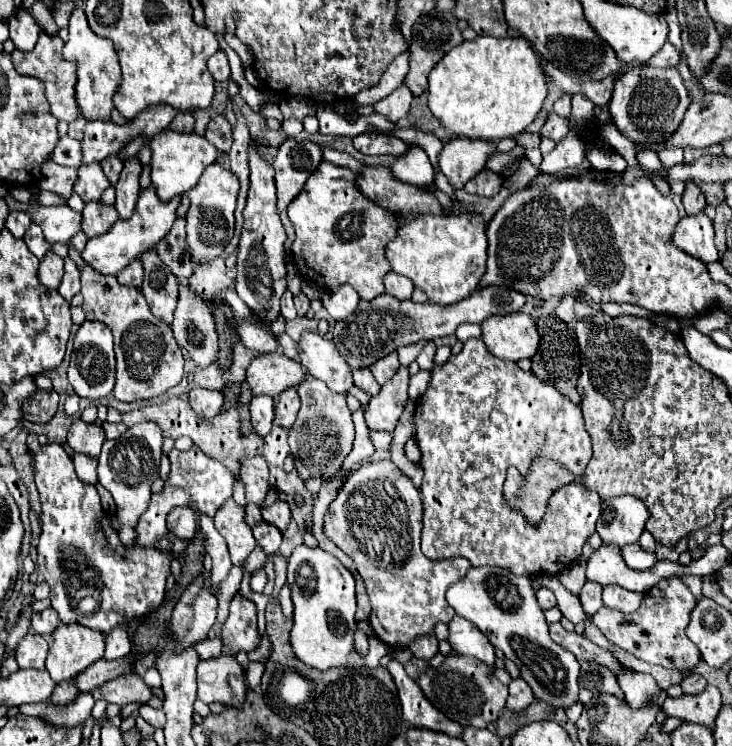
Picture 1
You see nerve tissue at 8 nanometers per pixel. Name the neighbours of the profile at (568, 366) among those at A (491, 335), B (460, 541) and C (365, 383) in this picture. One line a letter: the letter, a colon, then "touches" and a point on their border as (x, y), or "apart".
A: touches (539, 339)
B: touches (555, 387)
C: apart

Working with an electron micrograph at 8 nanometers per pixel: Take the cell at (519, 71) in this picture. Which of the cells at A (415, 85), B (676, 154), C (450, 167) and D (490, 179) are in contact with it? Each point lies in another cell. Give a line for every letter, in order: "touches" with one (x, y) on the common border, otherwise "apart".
A: touches (439, 61)
B: apart
C: touches (475, 138)
D: apart

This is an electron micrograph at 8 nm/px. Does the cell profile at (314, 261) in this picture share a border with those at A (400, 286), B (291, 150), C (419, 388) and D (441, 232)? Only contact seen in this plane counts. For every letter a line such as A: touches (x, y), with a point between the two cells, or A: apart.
A: touches (383, 281)
B: touches (304, 184)
C: apart
D: touches (388, 244)

